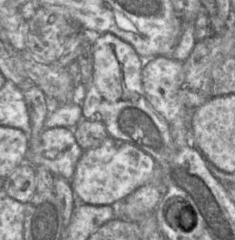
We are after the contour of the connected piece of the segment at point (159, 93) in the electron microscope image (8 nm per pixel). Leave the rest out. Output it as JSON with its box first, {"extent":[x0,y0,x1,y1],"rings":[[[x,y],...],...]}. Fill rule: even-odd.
{"extent":[142,56,193,128],"rings":[[[170,56],[145,59],[142,84],[149,104],[169,125],[177,119],[184,119],[190,128],[193,110],[187,109],[179,97],[182,67],[183,62]]]}

